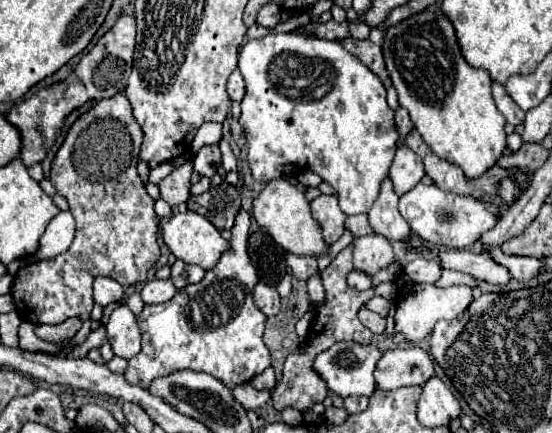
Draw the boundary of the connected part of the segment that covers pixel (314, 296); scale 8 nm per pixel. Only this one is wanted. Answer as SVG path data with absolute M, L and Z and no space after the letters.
M313 276L309 282L309 300L323 300L323 284L321 284L321 276Z

